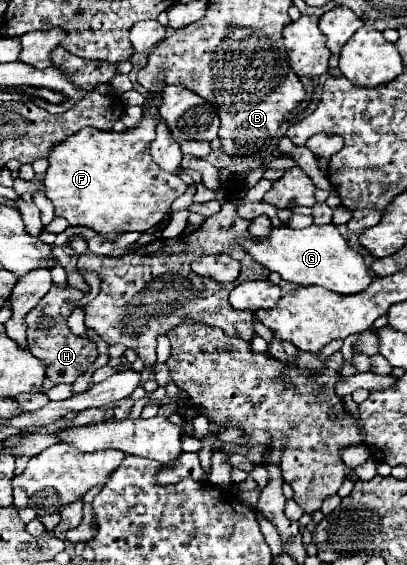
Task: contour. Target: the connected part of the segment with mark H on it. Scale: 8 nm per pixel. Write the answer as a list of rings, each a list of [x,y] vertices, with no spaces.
[[[53,285],[49,293],[39,301],[39,305],[27,315],[27,347],[37,359],[45,363],[47,377],[55,383],[71,385],[97,359],[97,345],[91,339],[81,339],[73,335],[67,327],[67,317],[81,297],[83,293],[73,287],[61,289]]]

